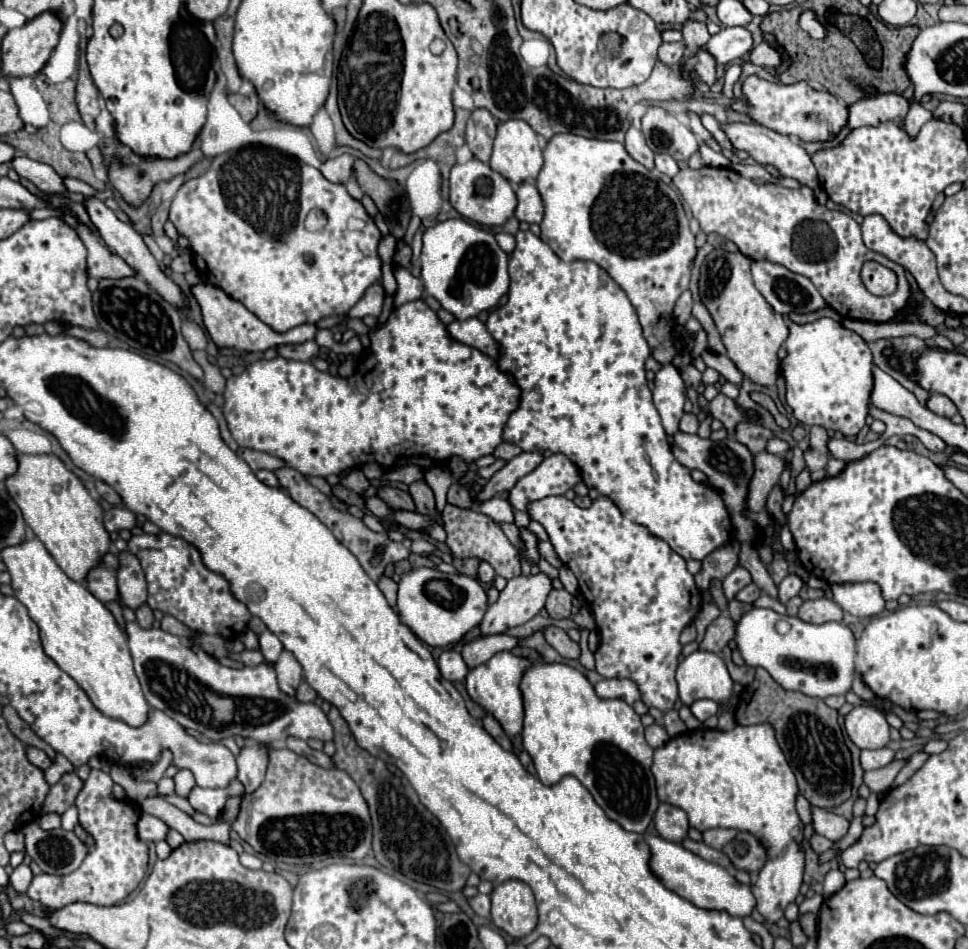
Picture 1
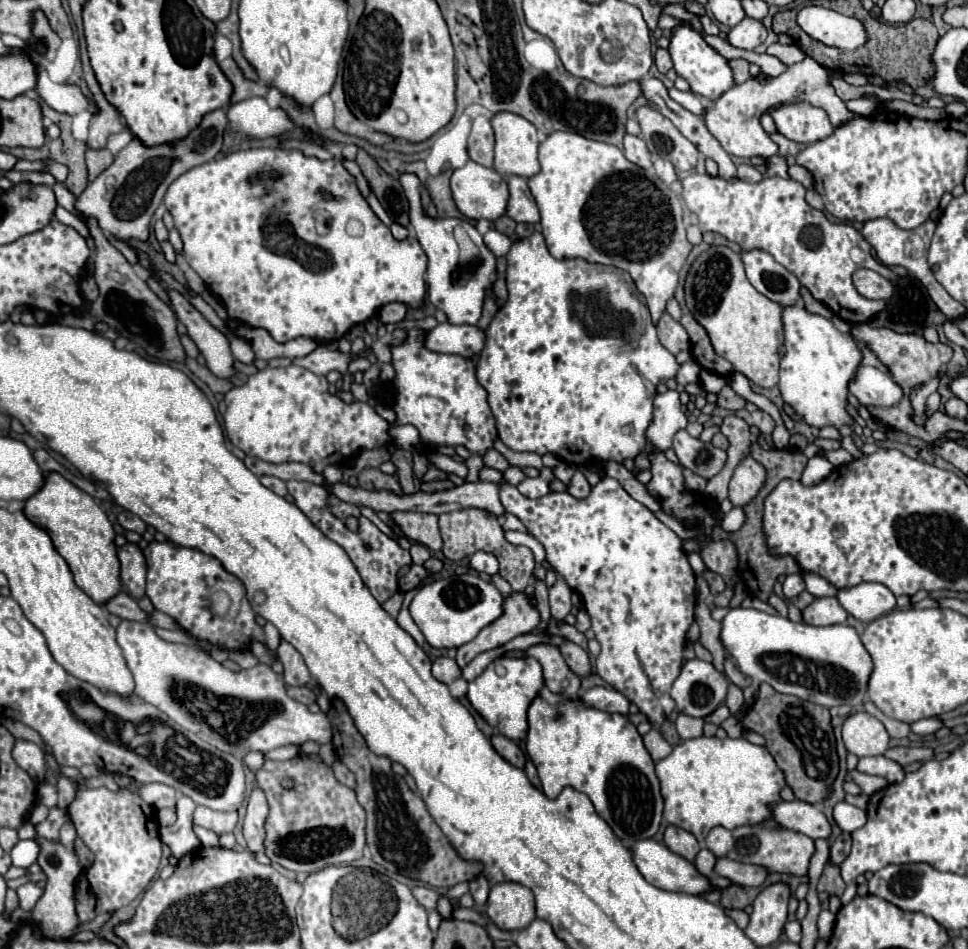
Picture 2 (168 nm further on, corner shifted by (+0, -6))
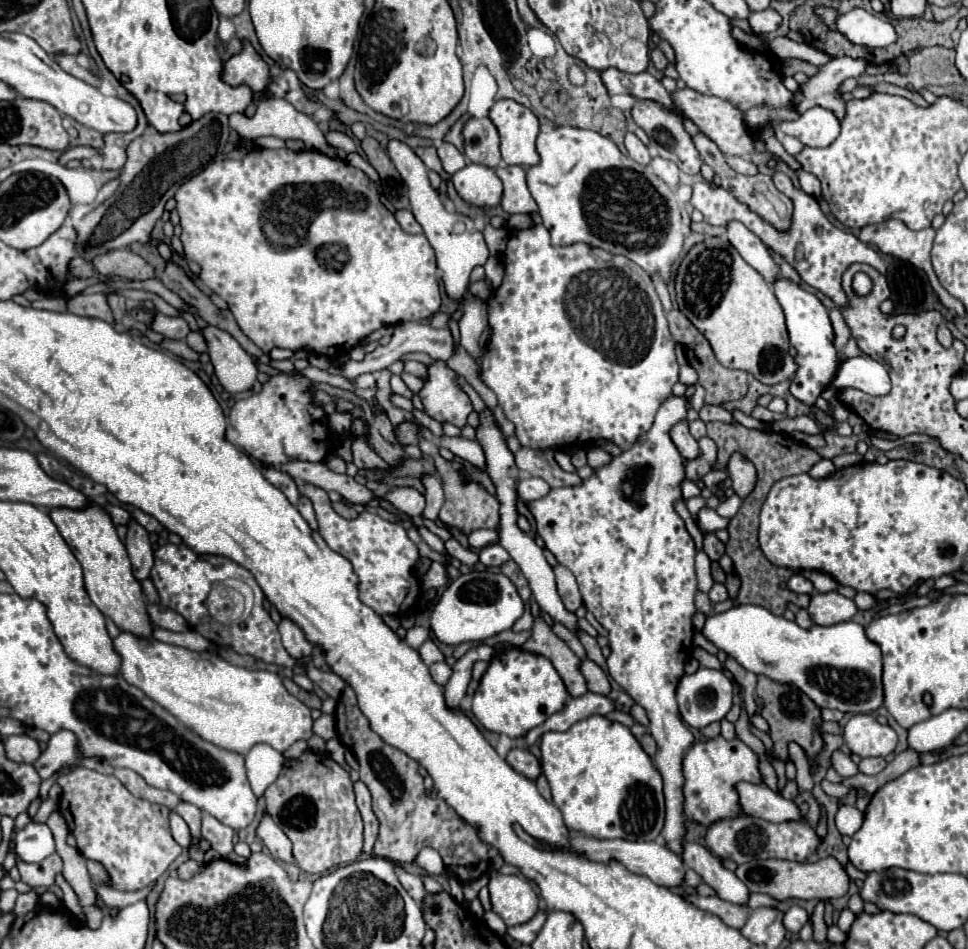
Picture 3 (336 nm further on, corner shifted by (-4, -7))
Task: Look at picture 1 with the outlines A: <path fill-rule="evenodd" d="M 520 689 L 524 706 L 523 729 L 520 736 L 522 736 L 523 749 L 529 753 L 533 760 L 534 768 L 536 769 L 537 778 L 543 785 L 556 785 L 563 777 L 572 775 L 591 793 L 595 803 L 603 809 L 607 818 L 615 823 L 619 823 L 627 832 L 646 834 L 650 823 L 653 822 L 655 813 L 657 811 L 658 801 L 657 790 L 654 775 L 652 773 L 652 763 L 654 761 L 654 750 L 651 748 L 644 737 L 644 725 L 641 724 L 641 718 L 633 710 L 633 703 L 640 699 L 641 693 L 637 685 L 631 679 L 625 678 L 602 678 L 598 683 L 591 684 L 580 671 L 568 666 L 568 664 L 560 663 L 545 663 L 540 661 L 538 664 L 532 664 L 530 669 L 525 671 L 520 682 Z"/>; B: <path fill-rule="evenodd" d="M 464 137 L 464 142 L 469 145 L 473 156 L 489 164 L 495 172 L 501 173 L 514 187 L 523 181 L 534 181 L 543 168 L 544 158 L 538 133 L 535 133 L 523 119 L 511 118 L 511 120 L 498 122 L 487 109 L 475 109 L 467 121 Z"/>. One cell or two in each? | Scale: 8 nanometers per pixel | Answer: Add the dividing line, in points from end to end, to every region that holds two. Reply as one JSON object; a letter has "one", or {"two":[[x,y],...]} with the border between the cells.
{"A":{"two":[[594,684],[594,692],[600,698],[622,698],[631,706]]},"B":{"two":[[498,122],[493,143],[488,163]]}}

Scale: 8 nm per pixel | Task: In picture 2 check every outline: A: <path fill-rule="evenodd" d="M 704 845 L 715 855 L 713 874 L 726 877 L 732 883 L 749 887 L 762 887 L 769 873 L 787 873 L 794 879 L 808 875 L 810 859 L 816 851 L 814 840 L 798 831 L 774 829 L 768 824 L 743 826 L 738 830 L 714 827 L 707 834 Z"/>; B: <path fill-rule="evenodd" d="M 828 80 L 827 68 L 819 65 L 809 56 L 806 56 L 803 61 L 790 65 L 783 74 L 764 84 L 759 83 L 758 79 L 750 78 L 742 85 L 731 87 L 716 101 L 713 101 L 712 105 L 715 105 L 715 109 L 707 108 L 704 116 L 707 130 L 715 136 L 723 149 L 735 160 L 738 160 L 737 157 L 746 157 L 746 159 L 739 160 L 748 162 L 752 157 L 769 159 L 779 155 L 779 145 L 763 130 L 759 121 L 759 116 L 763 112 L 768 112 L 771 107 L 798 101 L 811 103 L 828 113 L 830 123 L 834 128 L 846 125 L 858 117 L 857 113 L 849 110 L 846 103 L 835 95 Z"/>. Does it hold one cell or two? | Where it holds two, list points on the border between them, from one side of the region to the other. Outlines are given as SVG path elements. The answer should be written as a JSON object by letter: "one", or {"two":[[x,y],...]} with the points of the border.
{"A":{"two":[[716,858],[727,856],[734,860],[755,864],[760,866],[767,874]]},"B":"one"}

